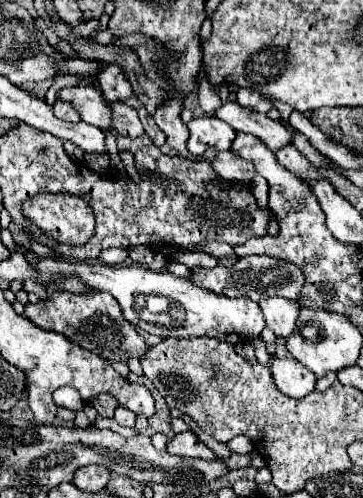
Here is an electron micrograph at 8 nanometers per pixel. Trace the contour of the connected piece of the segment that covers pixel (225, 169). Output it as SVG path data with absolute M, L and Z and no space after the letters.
M218 152L210 166L216 170L218 176L222 176L224 180L238 180L238 182L252 182L256 170L254 164L250 164L248 160L238 158L232 152Z

